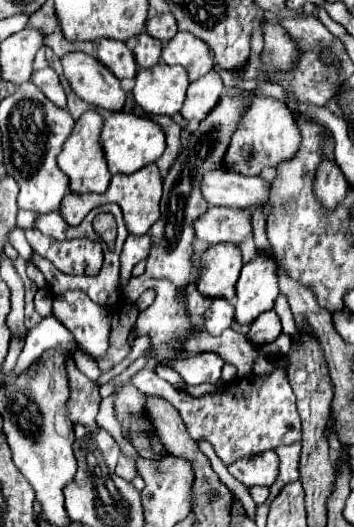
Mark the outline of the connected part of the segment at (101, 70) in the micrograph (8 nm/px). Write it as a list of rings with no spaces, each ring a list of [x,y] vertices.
[[[67,52],[61,56],[65,80],[71,84],[75,94],[89,104],[121,110],[125,104],[125,92],[113,74],[97,62],[95,56],[85,52]]]

